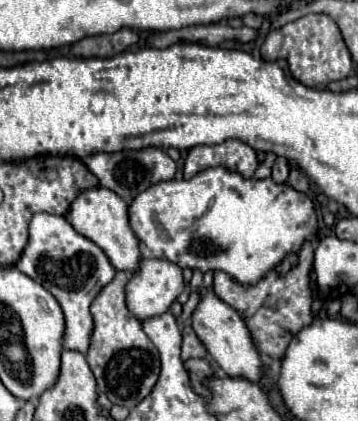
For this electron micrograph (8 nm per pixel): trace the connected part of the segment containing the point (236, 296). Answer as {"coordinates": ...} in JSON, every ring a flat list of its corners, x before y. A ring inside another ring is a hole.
{"coordinates":[[305,241,299,251,297,265,285,275,271,275,269,273,263,279,259,279,259,283,245,287,245,285,231,281,231,277,227,273,215,271,215,281,213,281,215,295,239,311,241,319,245,321,245,325,251,333,253,345,257,347,259,353,269,355,271,359,281,359,287,349,287,341,299,329,307,327,313,321,311,287,309,287,311,267,313,267,313,245,311,245,311,241]]}

